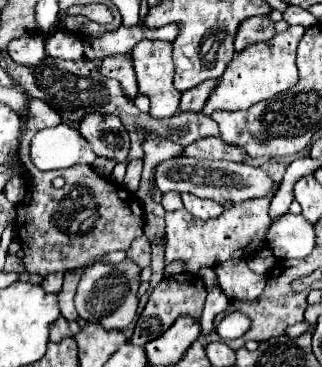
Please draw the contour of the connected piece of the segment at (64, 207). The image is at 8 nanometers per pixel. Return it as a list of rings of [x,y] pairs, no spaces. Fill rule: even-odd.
[[[31,98],[27,104],[27,132],[21,138],[19,156],[29,176],[29,194],[17,204],[17,234],[25,252],[23,264],[29,274],[47,276],[51,272],[67,272],[87,266],[89,262],[115,252],[127,250],[131,242],[141,234],[141,206],[131,192],[111,184],[99,176],[93,166],[75,164],[67,170],[41,172],[29,160],[31,138],[49,126],[61,122],[59,114],[43,100]],[[55,176],[65,178],[65,186],[55,190],[51,180]]]

